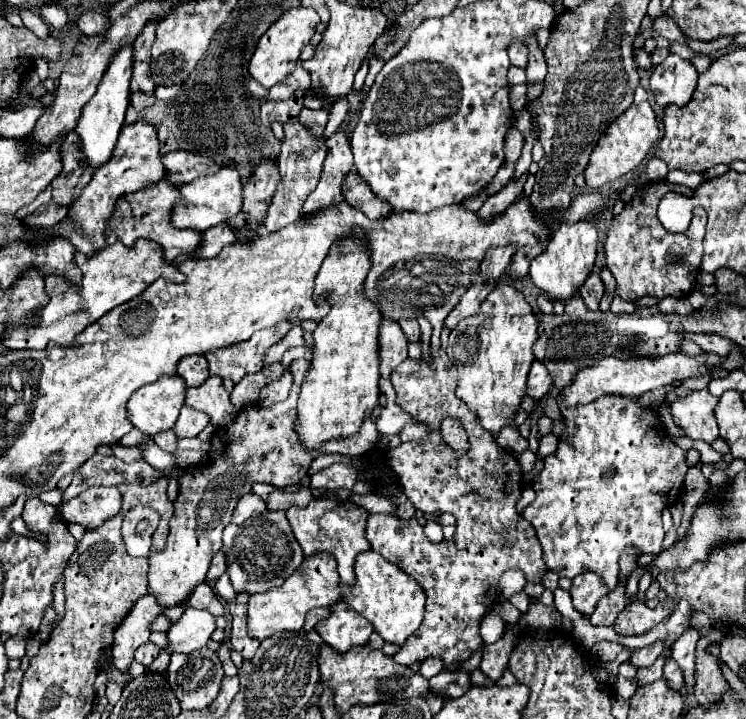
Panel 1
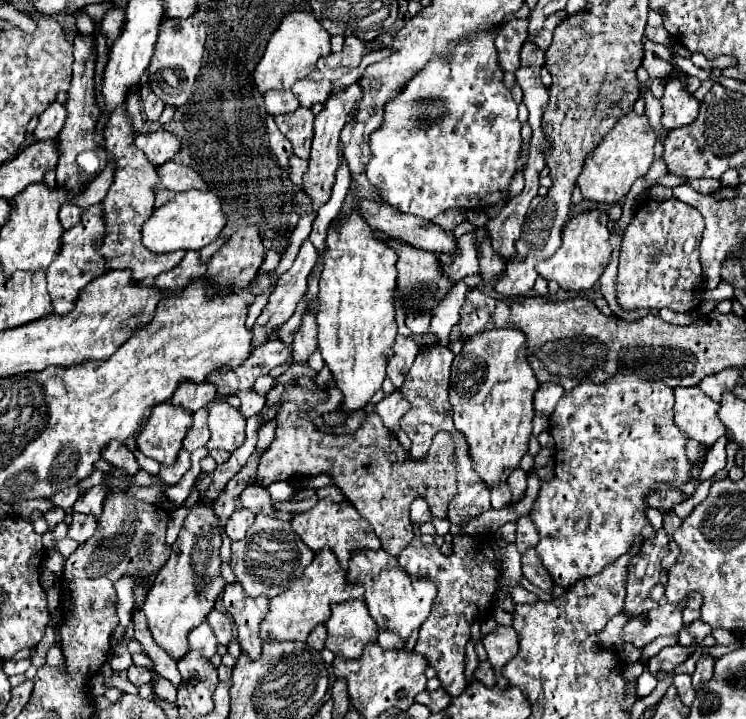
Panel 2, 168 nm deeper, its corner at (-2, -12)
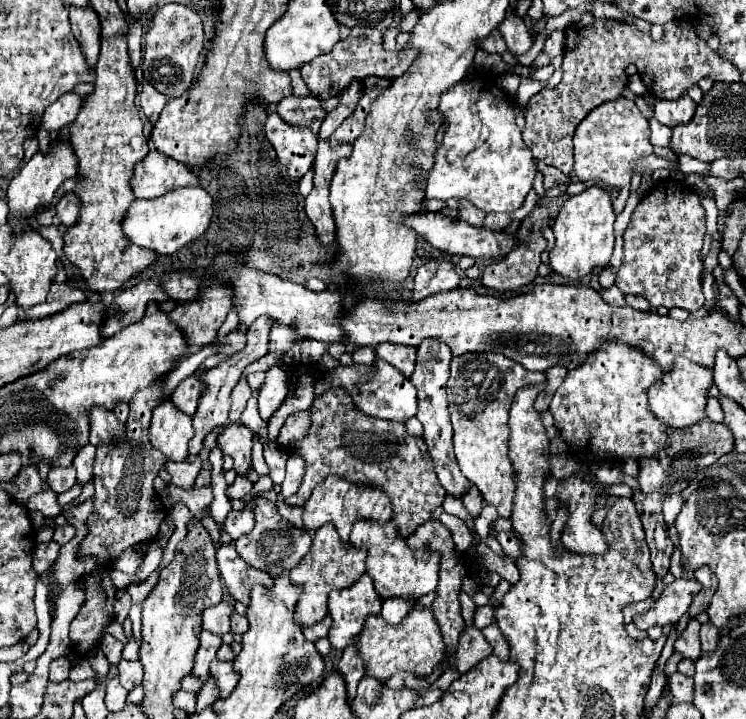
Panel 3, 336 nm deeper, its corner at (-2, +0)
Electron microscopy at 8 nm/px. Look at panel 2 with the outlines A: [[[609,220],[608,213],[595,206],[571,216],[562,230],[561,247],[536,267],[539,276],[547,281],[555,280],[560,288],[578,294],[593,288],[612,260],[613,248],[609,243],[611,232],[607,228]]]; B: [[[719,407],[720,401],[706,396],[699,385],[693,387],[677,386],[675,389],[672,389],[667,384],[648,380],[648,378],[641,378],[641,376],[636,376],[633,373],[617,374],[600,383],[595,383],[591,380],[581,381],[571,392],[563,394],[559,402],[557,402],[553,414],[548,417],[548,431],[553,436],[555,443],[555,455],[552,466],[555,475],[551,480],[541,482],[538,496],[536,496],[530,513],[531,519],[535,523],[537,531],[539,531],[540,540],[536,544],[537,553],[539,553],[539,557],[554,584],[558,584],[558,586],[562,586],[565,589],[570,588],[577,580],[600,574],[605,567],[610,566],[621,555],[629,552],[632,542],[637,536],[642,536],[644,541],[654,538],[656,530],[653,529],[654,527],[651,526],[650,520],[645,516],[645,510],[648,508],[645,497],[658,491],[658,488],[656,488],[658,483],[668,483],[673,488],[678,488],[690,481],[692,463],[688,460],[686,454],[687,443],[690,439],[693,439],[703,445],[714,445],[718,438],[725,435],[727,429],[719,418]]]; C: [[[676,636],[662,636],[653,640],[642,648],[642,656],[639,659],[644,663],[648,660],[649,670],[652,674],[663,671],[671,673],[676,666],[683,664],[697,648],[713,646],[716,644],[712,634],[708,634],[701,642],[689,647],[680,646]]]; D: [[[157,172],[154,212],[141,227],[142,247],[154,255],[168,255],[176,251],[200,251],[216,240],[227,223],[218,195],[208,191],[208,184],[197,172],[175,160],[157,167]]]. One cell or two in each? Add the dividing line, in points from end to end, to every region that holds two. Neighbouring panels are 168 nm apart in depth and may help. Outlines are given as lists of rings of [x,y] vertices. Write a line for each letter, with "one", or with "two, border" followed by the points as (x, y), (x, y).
A: one
B: two, border (674, 389), (672, 421), (689, 439)
C: two, border (678, 643), (663, 647), (648, 660)
D: two, border (207, 191), (193, 188), (188, 189), (176, 194), (154, 209)

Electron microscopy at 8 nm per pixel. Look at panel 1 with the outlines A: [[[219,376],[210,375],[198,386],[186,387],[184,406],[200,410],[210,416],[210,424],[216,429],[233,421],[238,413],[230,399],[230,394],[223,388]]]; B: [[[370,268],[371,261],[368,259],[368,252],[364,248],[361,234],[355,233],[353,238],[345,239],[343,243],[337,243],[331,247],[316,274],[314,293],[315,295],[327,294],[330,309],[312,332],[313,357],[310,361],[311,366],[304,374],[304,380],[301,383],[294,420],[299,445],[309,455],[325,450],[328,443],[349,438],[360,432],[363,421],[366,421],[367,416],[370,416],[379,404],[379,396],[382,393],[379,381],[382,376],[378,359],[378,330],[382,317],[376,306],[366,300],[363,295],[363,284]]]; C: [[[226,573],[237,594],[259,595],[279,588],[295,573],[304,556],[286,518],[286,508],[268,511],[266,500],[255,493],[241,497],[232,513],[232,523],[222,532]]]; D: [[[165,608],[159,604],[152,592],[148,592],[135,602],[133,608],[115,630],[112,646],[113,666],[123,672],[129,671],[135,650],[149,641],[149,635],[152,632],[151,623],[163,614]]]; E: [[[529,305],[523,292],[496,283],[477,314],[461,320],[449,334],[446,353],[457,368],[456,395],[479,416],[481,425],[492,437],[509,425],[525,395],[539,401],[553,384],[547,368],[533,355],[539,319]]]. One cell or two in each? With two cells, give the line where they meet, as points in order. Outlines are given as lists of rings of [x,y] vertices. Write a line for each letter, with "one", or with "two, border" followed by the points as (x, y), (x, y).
A: one
B: one
C: two, border (267, 511), (252, 516), (240, 524), (232, 523)
D: one
E: two, border (534, 358), (526, 375), (524, 389), (526, 394)

